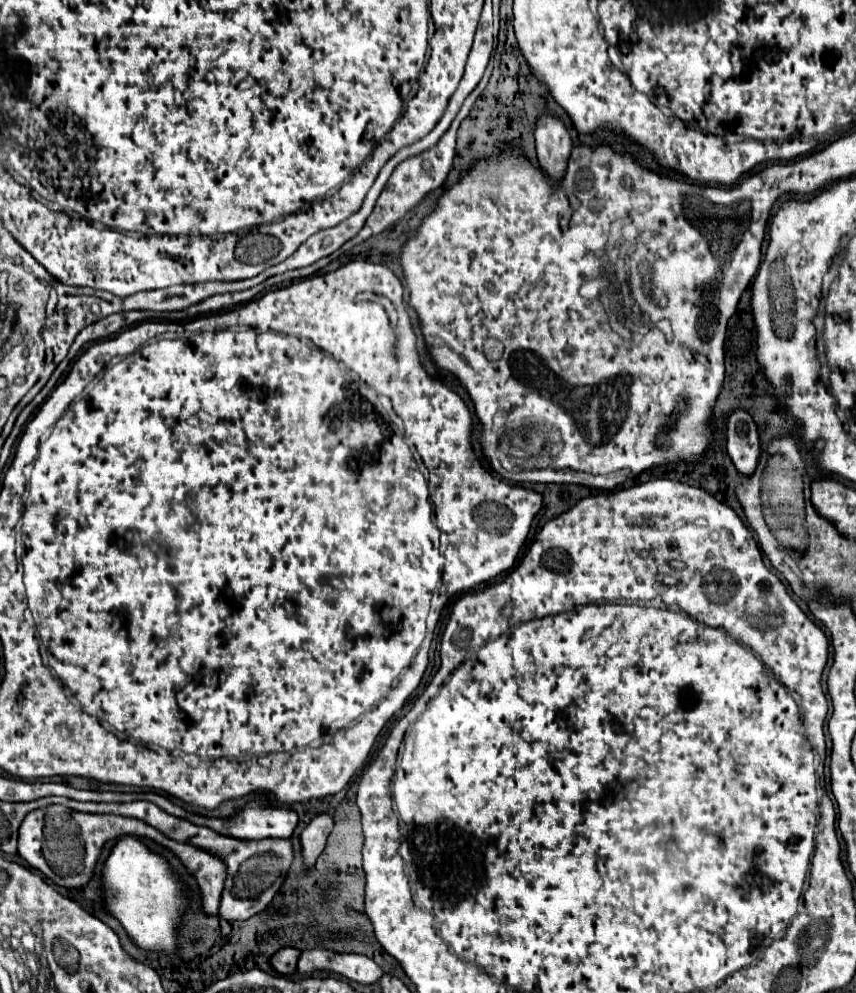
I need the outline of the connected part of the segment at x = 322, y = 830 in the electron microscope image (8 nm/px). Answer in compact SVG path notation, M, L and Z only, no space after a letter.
M322 813L310 821L310 825L302 831L300 835L300 845L302 845L302 857L304 857L304 867L312 869L318 855L324 851L326 839L334 827L334 821L328 813Z

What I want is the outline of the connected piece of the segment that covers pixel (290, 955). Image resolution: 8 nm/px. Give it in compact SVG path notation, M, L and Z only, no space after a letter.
M292 947L280 949L280 951L276 951L276 953L270 957L270 965L272 965L272 969L274 969L276 973L280 973L280 975L292 975L292 973L296 971L298 955L300 955L298 949L292 949Z

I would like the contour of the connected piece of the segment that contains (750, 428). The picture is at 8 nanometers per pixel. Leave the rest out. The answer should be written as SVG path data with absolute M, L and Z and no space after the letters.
M742 409L734 411L728 419L728 455L740 475L750 477L756 471L760 457L758 431L752 417Z

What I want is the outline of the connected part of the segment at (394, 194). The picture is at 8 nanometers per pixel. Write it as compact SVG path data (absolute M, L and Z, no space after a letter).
M440 139L432 149L424 151L424 153L420 153L420 155L414 155L414 157L404 159L404 161L396 167L396 171L392 173L392 177L388 179L384 191L380 193L380 197L378 197L378 201L376 201L376 205L374 205L372 215L366 219L366 225L364 225L362 231L360 231L356 237L352 237L348 243L352 243L352 247L354 247L354 245L366 241L368 237L382 233L386 227L390 227L390 225L394 225L398 219L402 219L416 203L420 203L426 193L438 189L438 187L444 183L444 179L446 179L446 175L448 175L448 171L450 171L450 167L452 167L452 159L454 159L454 153L456 153L454 149L456 149L456 139Z

